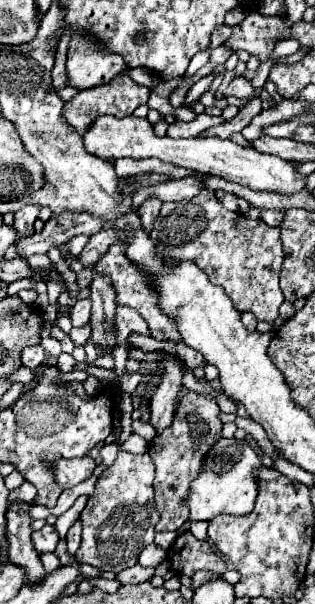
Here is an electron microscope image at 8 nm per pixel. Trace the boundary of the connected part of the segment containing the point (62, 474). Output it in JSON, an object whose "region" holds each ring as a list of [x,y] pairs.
{"region":[[[90,456],[72,458],[72,460],[58,460],[54,466],[54,470],[56,470],[54,478],[62,490],[68,490],[68,488],[74,488],[76,484],[84,482],[86,478],[90,478],[95,467],[96,464]]]}

